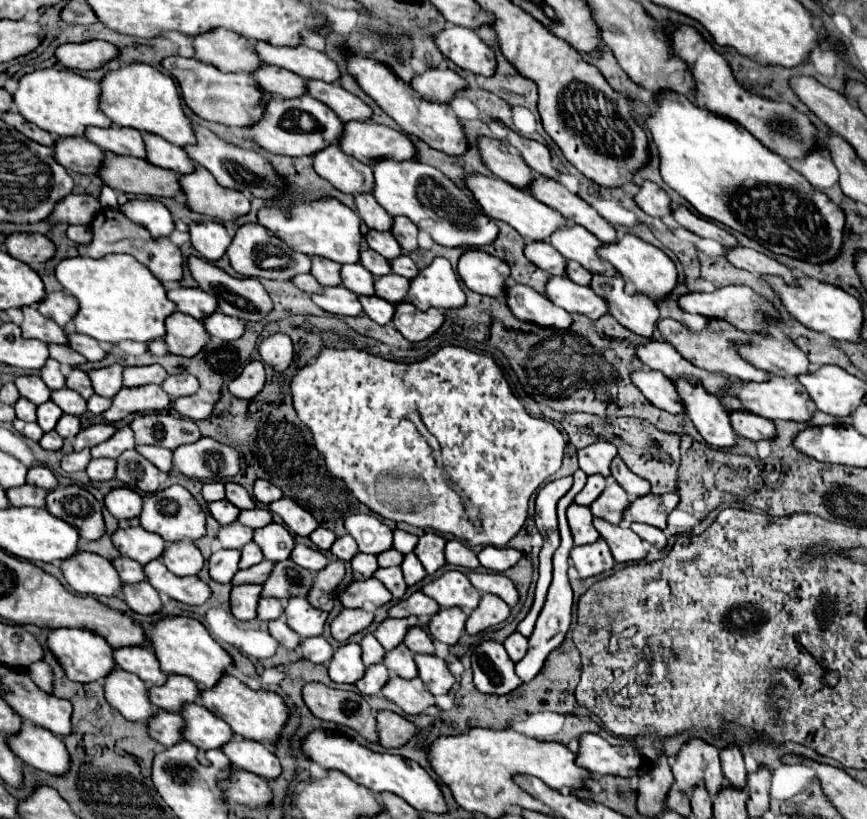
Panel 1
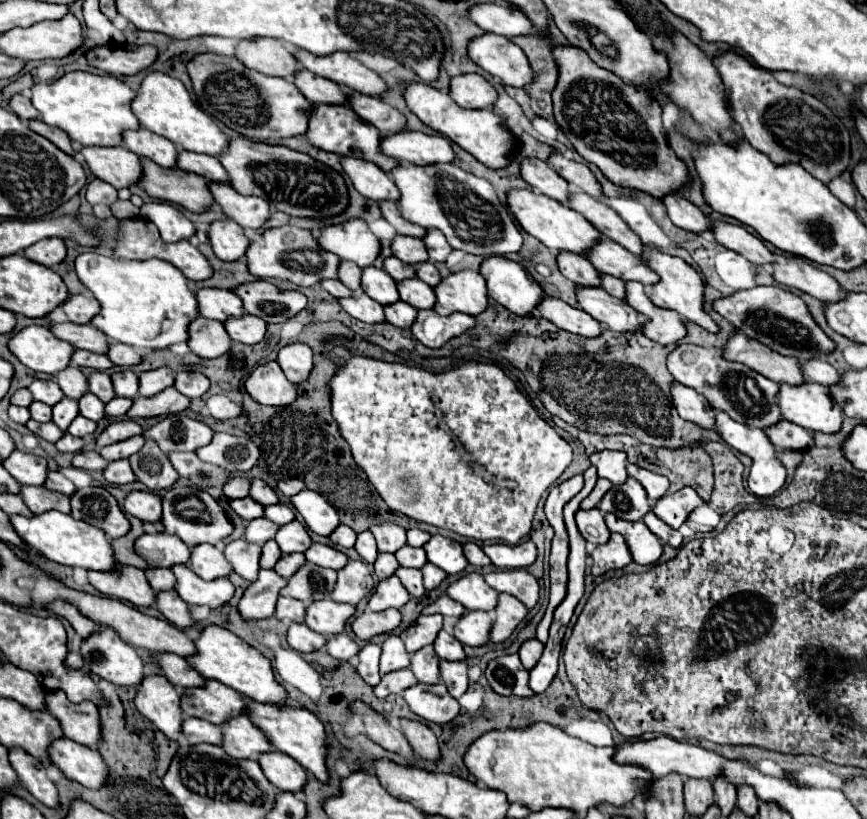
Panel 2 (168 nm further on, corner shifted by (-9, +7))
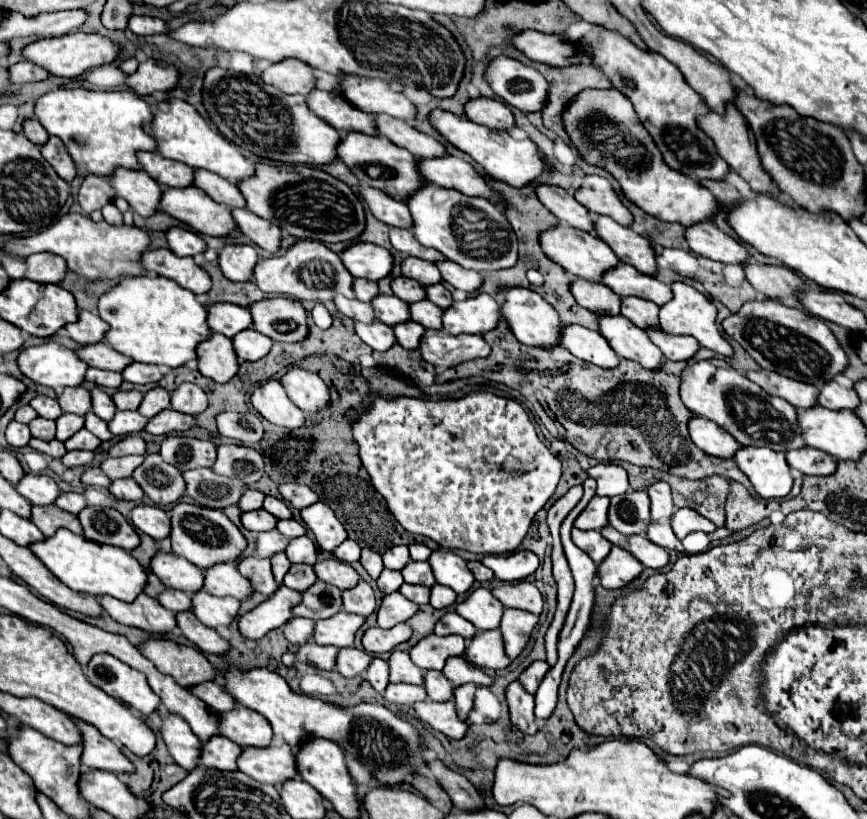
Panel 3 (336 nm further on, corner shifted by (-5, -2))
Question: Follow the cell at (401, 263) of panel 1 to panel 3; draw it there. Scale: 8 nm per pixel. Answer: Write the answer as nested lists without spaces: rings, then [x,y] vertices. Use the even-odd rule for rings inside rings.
[[[434,284],[434,286],[426,286],[426,296],[430,302],[434,302],[440,308],[448,308],[452,304],[452,294],[442,286],[442,284]]]

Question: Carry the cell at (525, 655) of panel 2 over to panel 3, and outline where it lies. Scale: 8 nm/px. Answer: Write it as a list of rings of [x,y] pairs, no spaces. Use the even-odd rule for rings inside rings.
[[[536,660],[536,662],[532,662],[522,674],[520,674],[520,682],[522,682],[522,686],[530,692],[530,694],[534,694],[536,690],[538,690],[538,684],[542,682],[542,678],[544,678],[544,674],[548,672],[548,664],[544,662],[544,660]]]

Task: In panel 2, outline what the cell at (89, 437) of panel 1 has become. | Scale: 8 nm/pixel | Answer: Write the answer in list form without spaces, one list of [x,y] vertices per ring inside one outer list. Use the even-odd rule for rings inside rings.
[[[124,419],[124,421],[110,423],[104,429],[104,433],[96,439],[96,445],[104,447],[104,445],[112,445],[112,443],[136,437],[136,435],[142,435],[142,427],[136,421],[132,421],[132,419]]]

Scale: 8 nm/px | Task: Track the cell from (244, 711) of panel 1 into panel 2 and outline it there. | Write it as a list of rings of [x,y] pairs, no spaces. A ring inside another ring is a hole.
[[[256,701],[248,703],[250,703],[250,713],[248,713],[250,721],[254,721],[266,735],[270,735],[270,741],[276,747],[276,751],[290,755],[318,781],[328,783],[328,767],[326,767],[328,739],[322,721],[308,709],[296,709],[290,705],[286,709],[274,709],[274,705],[258,705]]]

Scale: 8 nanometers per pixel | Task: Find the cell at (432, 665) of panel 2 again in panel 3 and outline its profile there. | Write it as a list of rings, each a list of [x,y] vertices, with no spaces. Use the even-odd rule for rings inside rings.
[[[426,670],[424,672],[424,688],[428,692],[428,698],[430,700],[436,700],[436,702],[446,702],[452,698],[452,686],[450,682],[444,678],[442,672],[438,670]]]

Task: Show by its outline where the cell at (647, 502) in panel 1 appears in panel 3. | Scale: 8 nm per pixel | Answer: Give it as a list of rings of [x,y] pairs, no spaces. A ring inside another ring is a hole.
[[[678,508],[674,518],[670,518],[670,526],[680,540],[684,536],[688,536],[690,532],[696,532],[696,530],[702,530],[702,532],[714,532],[716,530],[716,526],[708,518],[702,518],[696,510],[690,510],[690,508]]]

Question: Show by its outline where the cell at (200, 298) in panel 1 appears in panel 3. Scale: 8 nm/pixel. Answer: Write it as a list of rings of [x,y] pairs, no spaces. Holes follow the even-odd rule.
[[[216,302],[208,306],[208,326],[212,332],[220,332],[228,338],[252,328],[252,316],[248,308],[230,302]]]

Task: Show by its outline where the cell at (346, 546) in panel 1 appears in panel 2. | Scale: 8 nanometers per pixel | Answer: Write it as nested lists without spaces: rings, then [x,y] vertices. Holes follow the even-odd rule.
[[[364,531],[364,533],[358,535],[354,549],[356,549],[356,551],[360,553],[360,557],[362,557],[364,561],[368,561],[368,563],[374,563],[376,557],[378,557],[376,539],[374,539],[374,535],[372,535],[370,531]]]

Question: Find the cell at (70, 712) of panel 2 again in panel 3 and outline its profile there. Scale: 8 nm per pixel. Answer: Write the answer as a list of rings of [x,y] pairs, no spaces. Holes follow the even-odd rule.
[[[70,718],[78,730],[82,730],[82,764],[88,768],[98,768],[98,770],[110,770],[110,772],[132,772],[134,766],[132,762],[120,752],[120,748],[102,738],[94,726],[86,726],[86,722],[78,722],[76,718]]]

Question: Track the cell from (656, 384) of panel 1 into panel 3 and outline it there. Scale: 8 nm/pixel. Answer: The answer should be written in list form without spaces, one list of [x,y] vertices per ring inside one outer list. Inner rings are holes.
[[[692,416],[692,420],[688,422],[688,430],[690,430],[692,442],[700,450],[718,458],[732,458],[740,446],[716,422],[710,422],[708,418],[702,418],[702,416]]]

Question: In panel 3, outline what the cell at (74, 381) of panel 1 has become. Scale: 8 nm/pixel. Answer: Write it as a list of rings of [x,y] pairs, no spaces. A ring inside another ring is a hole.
[[[98,386],[92,390],[92,410],[94,410],[94,414],[100,416],[104,422],[108,422],[108,420],[116,414],[116,406],[114,406],[110,394],[104,392],[104,390],[98,388]]]

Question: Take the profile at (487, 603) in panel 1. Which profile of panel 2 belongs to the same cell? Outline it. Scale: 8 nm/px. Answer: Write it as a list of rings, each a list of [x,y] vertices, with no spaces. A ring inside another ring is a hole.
[[[500,593],[498,607],[494,613],[496,613],[496,621],[490,637],[494,643],[504,643],[512,635],[512,631],[520,625],[520,621],[526,617],[528,607],[522,605],[522,601],[518,601],[516,597],[510,597],[508,593]]]

